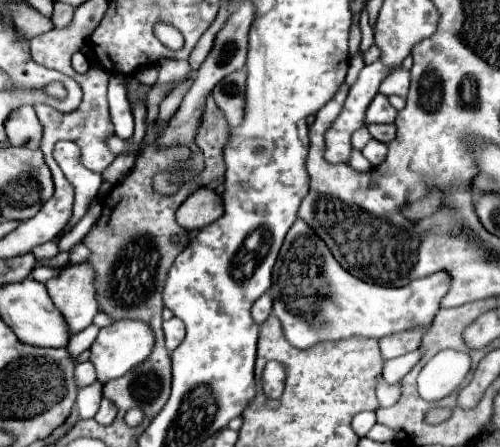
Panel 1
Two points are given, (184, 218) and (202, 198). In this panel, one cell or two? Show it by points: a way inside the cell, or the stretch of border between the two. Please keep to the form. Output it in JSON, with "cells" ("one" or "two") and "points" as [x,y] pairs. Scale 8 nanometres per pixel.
{"cells":"one","points":[[191,207]]}

